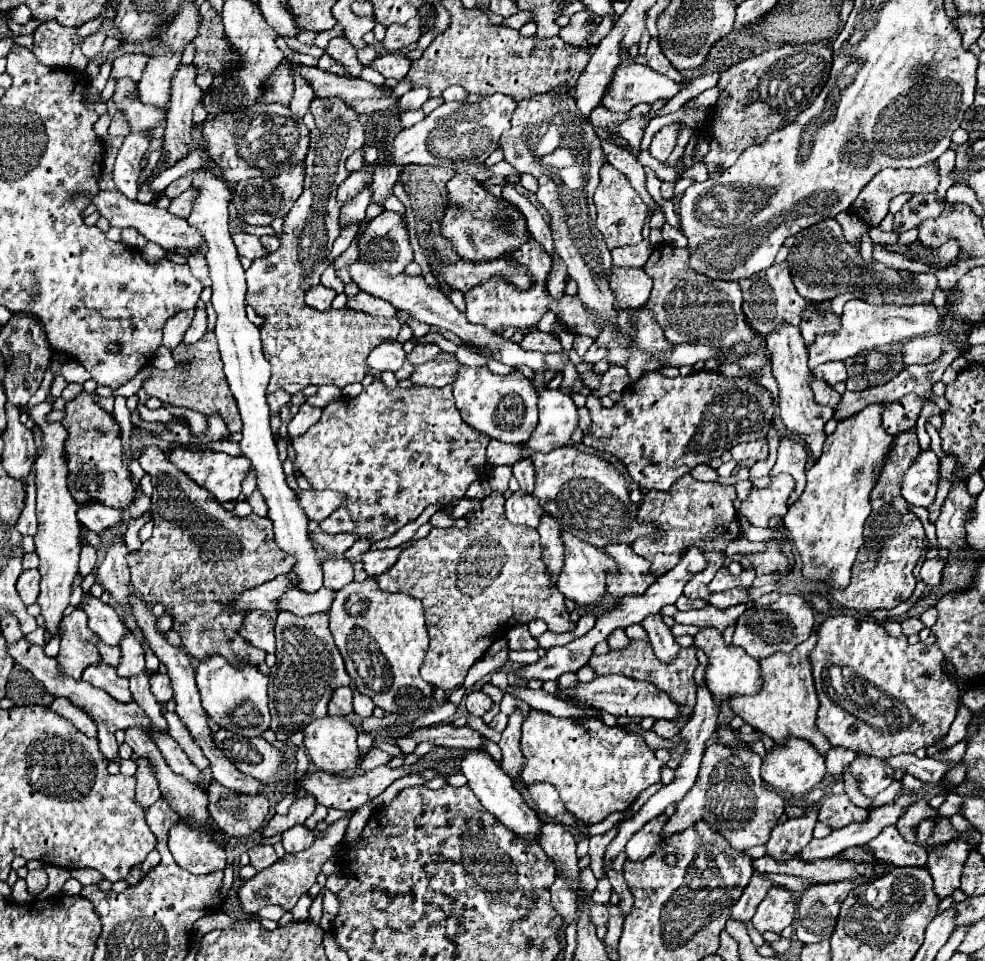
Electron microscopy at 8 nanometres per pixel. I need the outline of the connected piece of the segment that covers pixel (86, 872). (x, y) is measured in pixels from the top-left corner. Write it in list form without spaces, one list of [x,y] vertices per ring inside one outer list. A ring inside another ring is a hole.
[[[91,867],[85,869],[73,869],[71,877],[75,877],[77,881],[81,881],[81,885],[89,885],[89,883],[99,883],[103,879],[103,875]]]

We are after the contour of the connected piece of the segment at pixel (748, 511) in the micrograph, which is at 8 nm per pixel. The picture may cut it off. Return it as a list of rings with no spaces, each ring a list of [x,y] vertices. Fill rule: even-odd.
[[[783,473],[773,477],[771,485],[765,489],[753,489],[749,499],[741,503],[739,513],[745,515],[751,525],[767,527],[773,517],[783,517],[787,513],[789,495],[795,489],[795,481],[791,475]]]

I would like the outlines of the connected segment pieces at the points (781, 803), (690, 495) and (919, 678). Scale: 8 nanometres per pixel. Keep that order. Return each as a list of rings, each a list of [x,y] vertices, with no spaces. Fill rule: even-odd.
[[[709,745],[703,753],[695,785],[677,803],[677,809],[673,817],[669,817],[669,821],[665,823],[661,837],[669,839],[677,831],[691,827],[697,821],[705,821],[709,823],[709,827],[713,827],[713,831],[719,831],[733,849],[741,851],[753,845],[765,845],[771,829],[777,825],[777,819],[785,809],[785,799],[763,787],[759,771],[761,763],[755,761],[753,751],[737,751],[725,745]]]
[[[683,475],[683,479],[679,479],[671,487],[671,491],[647,491],[641,501],[643,505],[639,505],[639,519],[655,521],[657,527],[665,531],[665,537],[663,539],[655,539],[653,535],[639,537],[633,543],[633,551],[651,561],[651,571],[655,575],[663,575],[679,563],[681,551],[687,551],[689,547],[699,547],[705,553],[705,559],[709,565],[685,585],[683,595],[687,595],[689,599],[705,599],[709,604],[721,609],[737,605],[737,603],[745,603],[749,599],[749,589],[731,589],[721,593],[711,593],[707,589],[709,581],[715,577],[717,569],[723,565],[721,555],[725,553],[727,543],[741,537],[739,517],[733,507],[735,497],[737,495],[733,485],[701,483],[693,479],[691,475]]]
[[[829,615],[821,627],[819,627],[819,641],[815,645],[815,649],[811,651],[811,665],[813,665],[813,679],[815,679],[815,687],[817,687],[817,695],[819,695],[819,713],[817,713],[817,727],[819,731],[835,745],[839,747],[847,747],[851,751],[857,753],[869,753],[875,757],[891,757],[891,755],[899,755],[899,753],[915,753],[919,747],[929,747],[933,745],[939,737],[947,735],[949,725],[953,723],[955,715],[957,715],[957,705],[959,705],[959,687],[943,673],[941,669],[941,661],[943,661],[943,653],[939,653],[937,645],[925,645],[925,643],[917,643],[917,645],[909,645],[907,637],[891,637],[883,625],[879,625],[873,619],[855,619],[851,615]],[[831,667],[839,667],[841,669],[841,679],[839,681],[829,681],[829,669]]]

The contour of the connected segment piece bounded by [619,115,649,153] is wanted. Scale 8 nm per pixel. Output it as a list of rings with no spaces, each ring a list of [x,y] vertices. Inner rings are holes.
[[[639,115],[639,117],[627,119],[627,121],[623,121],[623,123],[619,125],[619,133],[621,133],[621,137],[625,137],[625,139],[633,145],[633,153],[639,149],[639,141],[641,141],[641,137],[643,137],[643,131],[645,131],[647,123],[649,123],[649,119],[643,119],[643,117]]]

